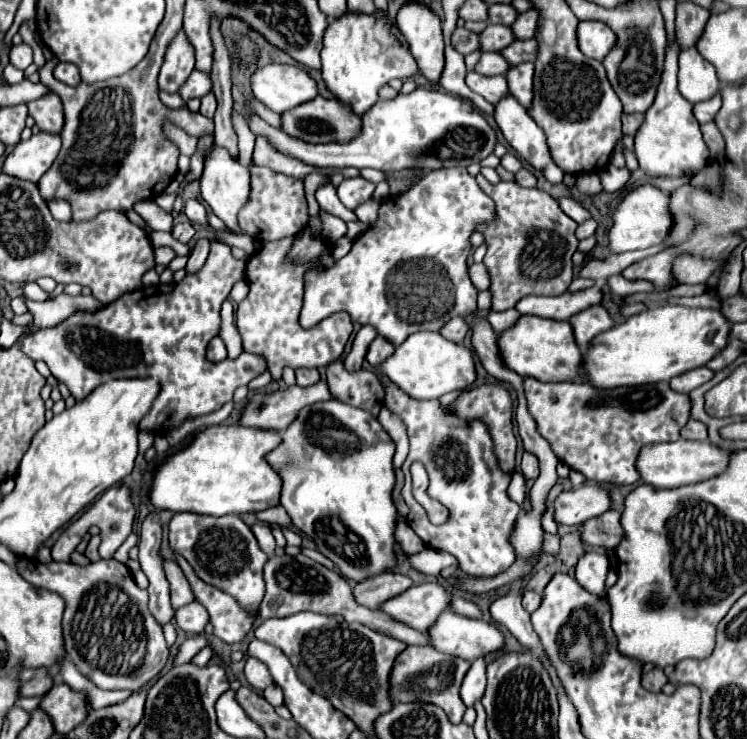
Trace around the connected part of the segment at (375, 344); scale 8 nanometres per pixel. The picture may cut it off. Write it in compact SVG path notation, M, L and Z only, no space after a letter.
M377 335L377 337L371 341L365 359L367 359L373 367L377 367L377 365L379 365L381 361L385 361L393 351L395 351L395 345L391 345L391 341L387 341L385 337L379 337L379 335Z

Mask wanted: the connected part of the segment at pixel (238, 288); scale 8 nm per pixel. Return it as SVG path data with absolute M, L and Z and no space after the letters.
M246 280L239 281L237 282L230 294L229 294L229 299L237 304L239 304L242 300L245 299L249 292L249 285Z

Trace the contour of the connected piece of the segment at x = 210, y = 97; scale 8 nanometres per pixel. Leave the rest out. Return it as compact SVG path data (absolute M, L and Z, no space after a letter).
M207 93L207 95L201 99L199 113L201 113L201 115L207 115L207 117L213 117L213 113L215 113L215 107L217 107L215 95L213 95L213 93Z

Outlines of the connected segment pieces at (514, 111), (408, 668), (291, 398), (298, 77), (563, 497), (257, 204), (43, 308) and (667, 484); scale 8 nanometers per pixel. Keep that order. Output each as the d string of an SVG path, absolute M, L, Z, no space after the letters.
M507 95L507 97L503 97L503 101L499 101L499 103L495 105L495 123L497 123L499 131L501 131L501 135L505 137L505 141L509 143L509 147L517 153L517 157L519 157L525 165L529 165L533 171L543 173L549 183L561 183L561 181L563 181L563 175L565 175L565 173L553 163L553 159L551 159L551 155L549 155L549 147L547 147L547 143L545 143L545 133L543 133L543 129L539 129L539 125L527 115L527 109L525 109L523 105L519 105L519 103L515 101L515 97Z
M407 647L395 661L391 671L391 697L393 703L427 701L439 705L447 715L453 713L453 723L461 723L465 705L459 697L459 687L469 669L469 661L433 651L431 647Z
M319 381L309 387L293 385L287 387L285 391L275 391L275 393L253 393L247 397L239 425L283 433L283 429L287 429L291 421L297 417L299 409L329 399L333 397L327 391L325 381Z
M269 63L251 75L251 93L275 113L317 97L317 83L299 67Z
M581 485L579 489L563 491L553 503L555 521L561 525L581 525L587 519L599 517L609 509L609 493L599 485Z
M251 165L251 197L247 205L239 211L239 227L243 233L251 235L259 241L277 241L283 237L295 237L309 223L307 199L301 191L301 181L295 177L287 177L283 173L275 173L267 167Z
M21 295L21 299L25 301L25 305L29 307L29 311L33 313L35 321L33 325L35 327L45 327L45 321L65 321L67 317L71 317L73 313L77 311L83 311L83 313L93 313L97 309L101 309L103 305L99 301L95 301L95 297L91 295L77 295L77 297L71 297L71 295L57 295L55 299L51 301L45 301L45 303L39 303L39 301L29 301Z
M677 439L673 443L655 443L655 445L645 445L637 457L637 473L643 483L653 485L657 489L671 489L671 487L681 487L687 483L697 483L705 481L707 477L719 475L729 459L729 451L717 449L709 441L687 441L687 439Z

